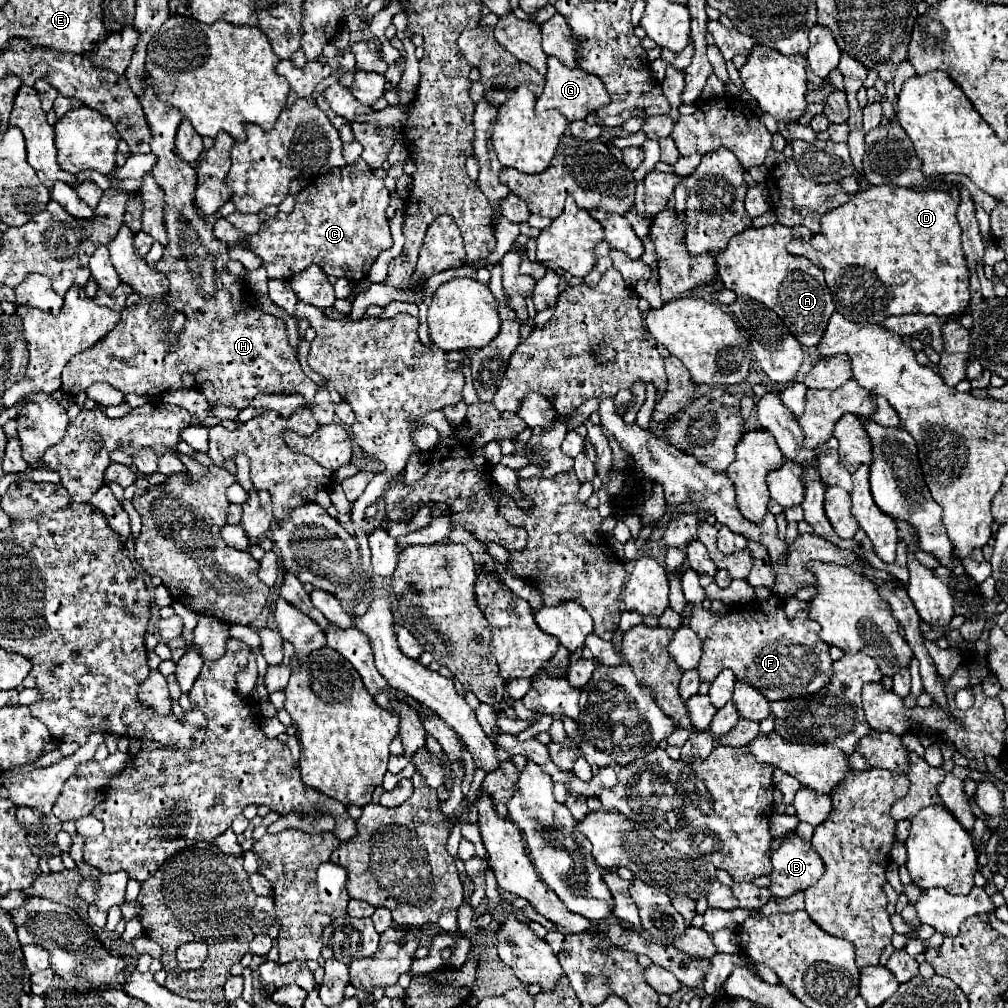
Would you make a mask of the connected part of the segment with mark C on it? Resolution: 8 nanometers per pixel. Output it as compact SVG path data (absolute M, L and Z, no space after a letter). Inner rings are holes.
M358 158L346 168L334 170L304 186L294 196L294 210L290 214L278 212L276 218L270 218L268 226L260 228L260 232L244 234L228 220L218 218L214 222L214 234L228 246L240 246L240 242L246 242L246 248L262 260L268 278L288 280L316 264L326 276L344 276L356 284L368 276L378 254L392 246L386 218L388 198L390 192L384 182L372 174L362 158Z

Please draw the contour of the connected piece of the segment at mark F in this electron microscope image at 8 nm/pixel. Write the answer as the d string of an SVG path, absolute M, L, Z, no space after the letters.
M772 594L768 600L752 600L742 608L728 608L724 616L714 616L710 610L702 606L694 606L688 614L688 626L702 640L702 660L698 664L698 674L702 682L712 682L722 670L730 668L736 680L748 682L748 686L760 690L768 702L772 700L788 700L800 698L806 694L814 694L828 684L832 678L832 660L828 654L828 644L820 640L820 624L808 618L804 612L796 612L792 618L786 616L784 600Z

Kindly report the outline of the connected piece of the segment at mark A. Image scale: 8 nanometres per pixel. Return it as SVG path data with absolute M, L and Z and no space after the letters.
M772 224L760 230L746 228L744 232L736 234L736 238L730 240L728 248L720 252L720 256L716 258L716 268L724 288L736 292L738 296L748 296L766 304L782 318L782 322L790 330L794 330L796 326L798 326L796 332L814 330L810 333L797 334L798 341L806 347L816 346L820 342L824 326L828 326L828 320L834 314L834 302L824 282L824 272L818 266L814 266L808 258L792 256L786 250L786 244L790 240L794 238L808 240L810 236L812 232L808 232L802 226L788 228L782 224Z

